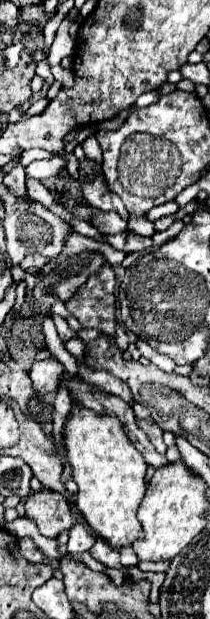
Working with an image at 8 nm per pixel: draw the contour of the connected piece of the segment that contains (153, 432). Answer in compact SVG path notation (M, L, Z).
M138 420L138 426L140 426L140 430L152 440L152 444L154 444L154 448L160 452L160 454L164 454L166 452L166 444L164 444L164 440L162 440L162 430L160 430L160 426L156 426L156 422L152 422L152 420Z

